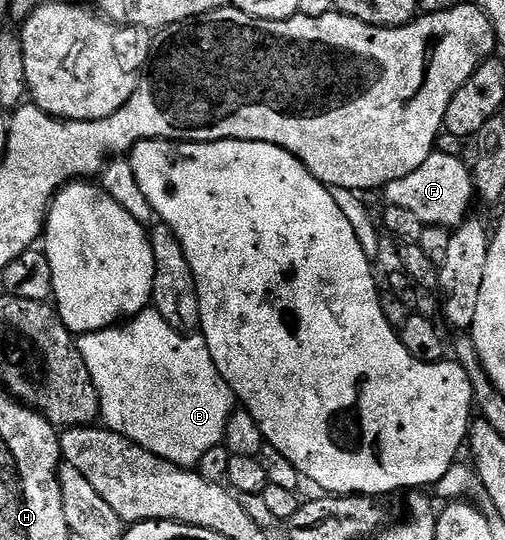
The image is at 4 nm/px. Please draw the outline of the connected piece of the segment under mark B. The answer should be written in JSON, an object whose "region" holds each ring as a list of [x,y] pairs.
{"region":[[[147,311],[117,327],[83,333],[77,342],[100,395],[100,417],[105,428],[146,449],[153,449],[156,456],[183,467],[197,466],[206,451],[223,444],[230,424],[232,394],[229,383],[220,375],[208,351],[205,337],[177,333],[157,311]]]}

